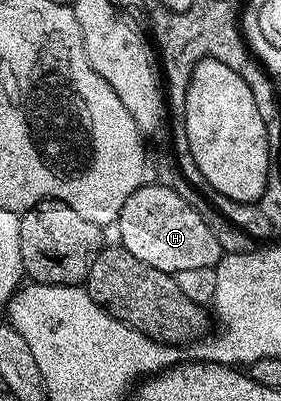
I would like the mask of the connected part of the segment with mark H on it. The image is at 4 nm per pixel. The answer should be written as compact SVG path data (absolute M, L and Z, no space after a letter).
M146 184L131 192L117 217L116 230L121 237L119 245L131 252L135 260L143 260L143 264L151 264L151 268L174 276L187 268L214 268L223 257L219 240L215 240L211 228L203 224L199 212L168 184Z

